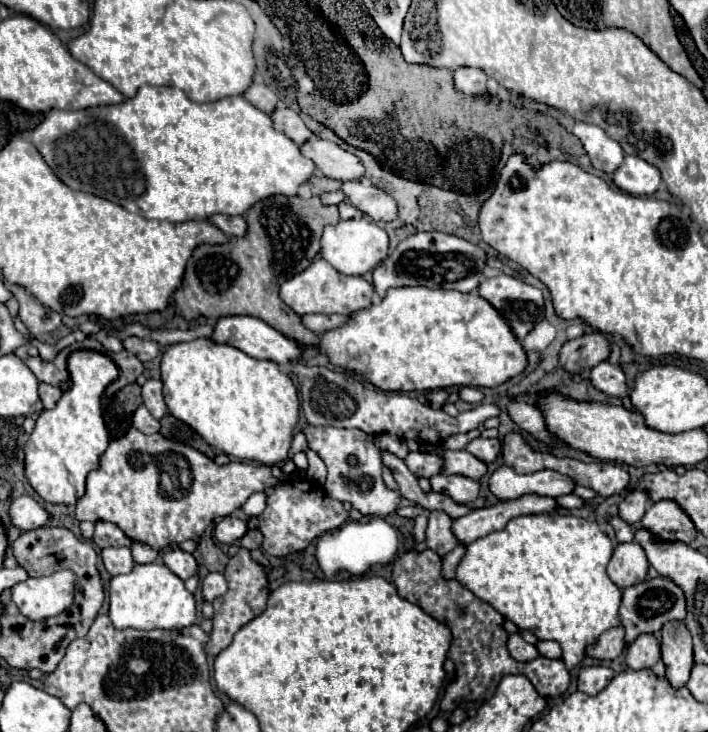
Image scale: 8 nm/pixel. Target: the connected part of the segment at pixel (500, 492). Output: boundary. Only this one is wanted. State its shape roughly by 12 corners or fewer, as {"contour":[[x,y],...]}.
{"contour":[[501,466],[489,478],[501,500],[521,494],[563,496],[573,478],[539,470],[517,474]]}

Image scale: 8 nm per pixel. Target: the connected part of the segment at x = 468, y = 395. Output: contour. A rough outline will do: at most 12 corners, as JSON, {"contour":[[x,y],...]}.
{"contour":[[461,388],[461,400],[477,404],[483,400],[479,388]]}

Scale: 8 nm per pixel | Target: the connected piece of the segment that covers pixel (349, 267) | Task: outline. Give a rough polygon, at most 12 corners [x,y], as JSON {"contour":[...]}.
{"contour":[[359,216],[325,226],[321,256],[363,276],[389,250],[387,232]]}

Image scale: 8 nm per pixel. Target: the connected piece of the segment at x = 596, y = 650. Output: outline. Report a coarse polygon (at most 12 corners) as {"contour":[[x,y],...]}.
{"contour":[[625,628],[601,634],[589,656],[615,660],[625,650]]}

